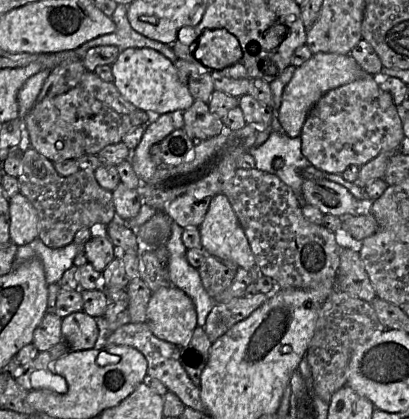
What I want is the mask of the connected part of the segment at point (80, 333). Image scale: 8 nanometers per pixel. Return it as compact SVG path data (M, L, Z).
M84 311L62 318L61 332L72 352L93 349L99 336L96 319Z

